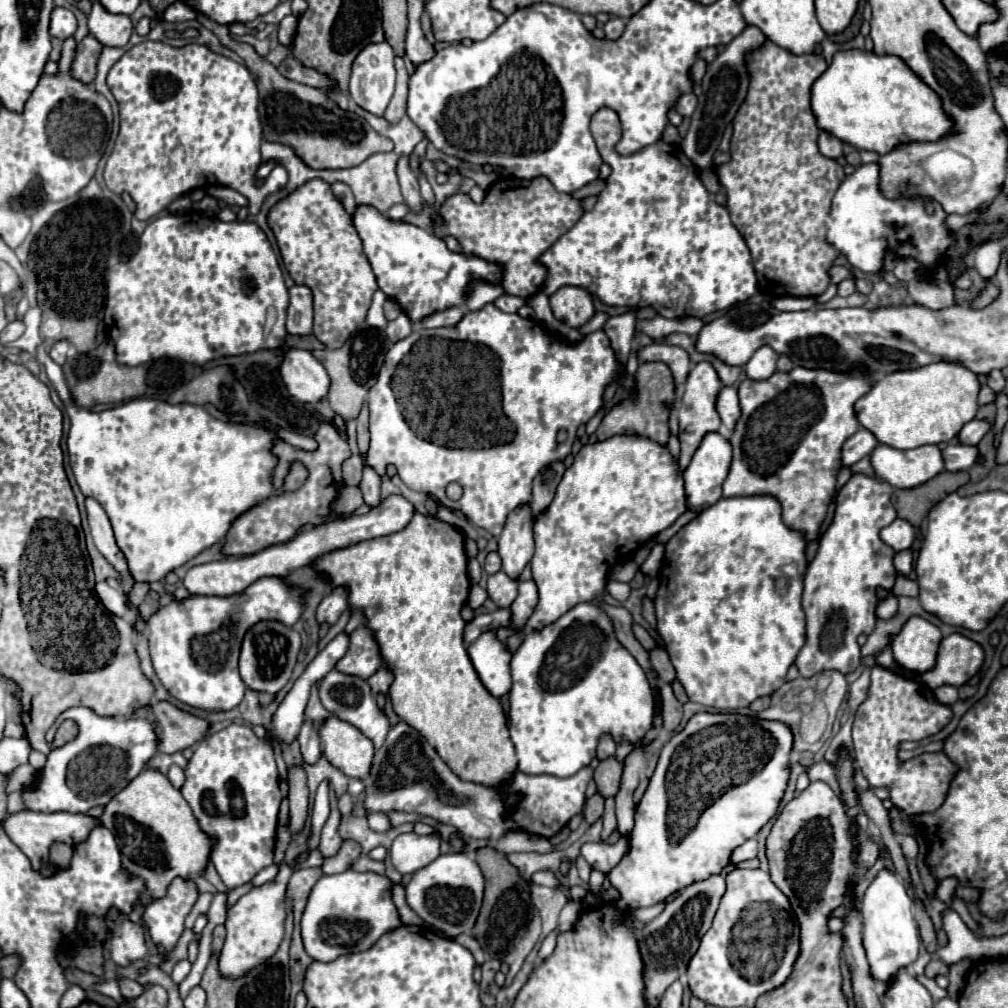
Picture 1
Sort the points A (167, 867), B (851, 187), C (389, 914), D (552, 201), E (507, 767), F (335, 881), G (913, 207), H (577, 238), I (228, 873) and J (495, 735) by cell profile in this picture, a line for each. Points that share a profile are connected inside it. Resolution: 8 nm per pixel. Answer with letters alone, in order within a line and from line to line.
A
B G
C F
D
E J
H
I

